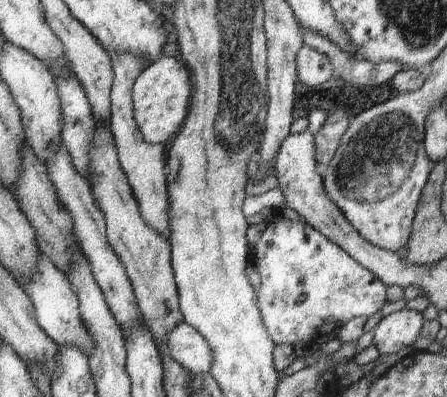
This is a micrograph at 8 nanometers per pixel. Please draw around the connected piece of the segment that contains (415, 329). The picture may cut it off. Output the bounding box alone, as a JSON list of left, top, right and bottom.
[372,309,424,355]

